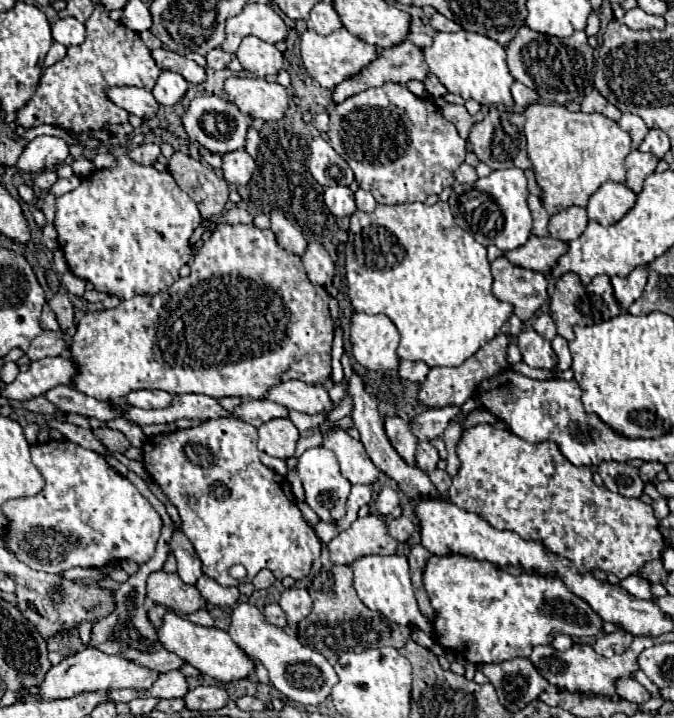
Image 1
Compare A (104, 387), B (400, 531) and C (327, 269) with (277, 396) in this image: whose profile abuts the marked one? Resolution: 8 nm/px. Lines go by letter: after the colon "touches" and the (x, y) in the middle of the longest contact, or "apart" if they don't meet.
A: touches (294, 379)
B: apart
C: apart

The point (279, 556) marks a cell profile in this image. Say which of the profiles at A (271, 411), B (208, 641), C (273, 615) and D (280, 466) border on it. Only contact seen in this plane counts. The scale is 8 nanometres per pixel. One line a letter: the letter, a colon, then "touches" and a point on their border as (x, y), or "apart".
A: touches (245, 422)
B: apart
C: apart
D: touches (269, 467)

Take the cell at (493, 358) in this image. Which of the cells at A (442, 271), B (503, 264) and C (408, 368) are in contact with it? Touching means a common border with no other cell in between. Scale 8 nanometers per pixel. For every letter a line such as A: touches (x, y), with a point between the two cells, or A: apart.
A: touches (466, 359)
B: apart
C: touches (426, 375)

